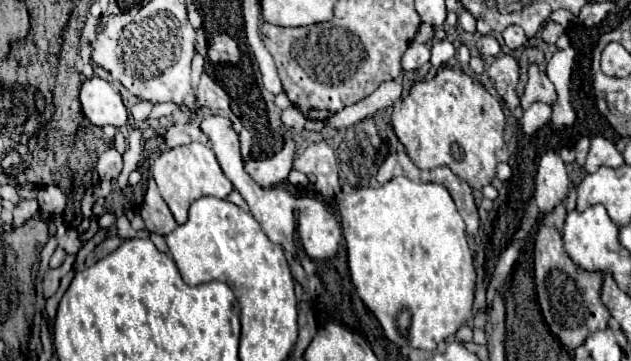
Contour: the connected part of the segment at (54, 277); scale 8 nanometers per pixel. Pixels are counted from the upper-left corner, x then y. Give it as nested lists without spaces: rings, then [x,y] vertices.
[[[67,255],[64,263],[57,269],[49,269],[43,281],[43,293],[46,300],[58,290],[60,280],[72,269],[76,255]]]

